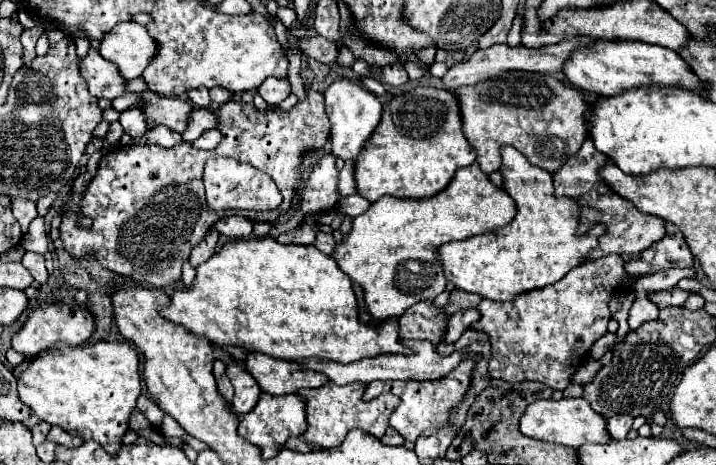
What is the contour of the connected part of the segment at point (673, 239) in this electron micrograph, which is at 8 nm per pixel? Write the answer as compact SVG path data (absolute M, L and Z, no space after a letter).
M666 223L666 235L652 247L640 253L640 259L626 261L626 271L632 275L650 275L670 267L692 267L694 257L674 223Z

